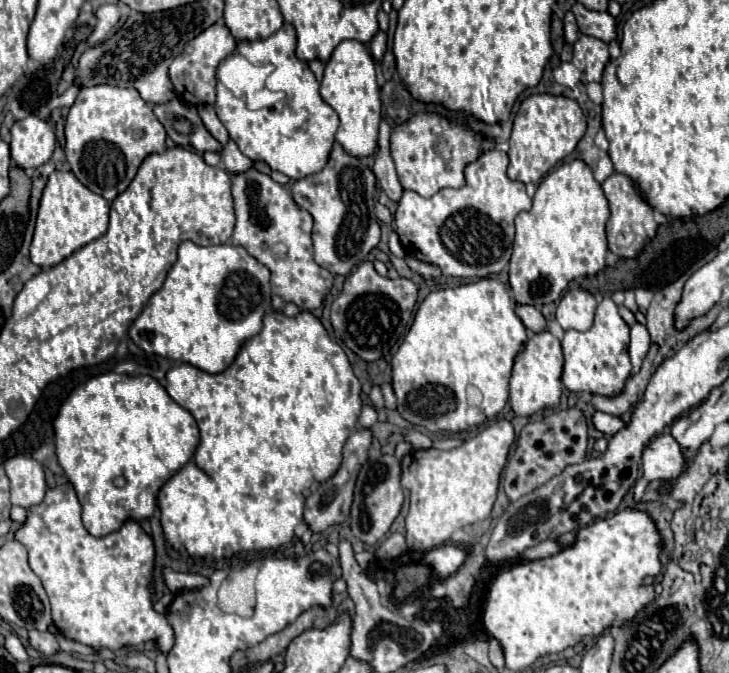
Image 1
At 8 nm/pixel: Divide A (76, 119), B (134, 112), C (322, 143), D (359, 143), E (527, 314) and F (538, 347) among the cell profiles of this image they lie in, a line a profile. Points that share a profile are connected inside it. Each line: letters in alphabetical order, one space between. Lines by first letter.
A B
C
D
E
F

